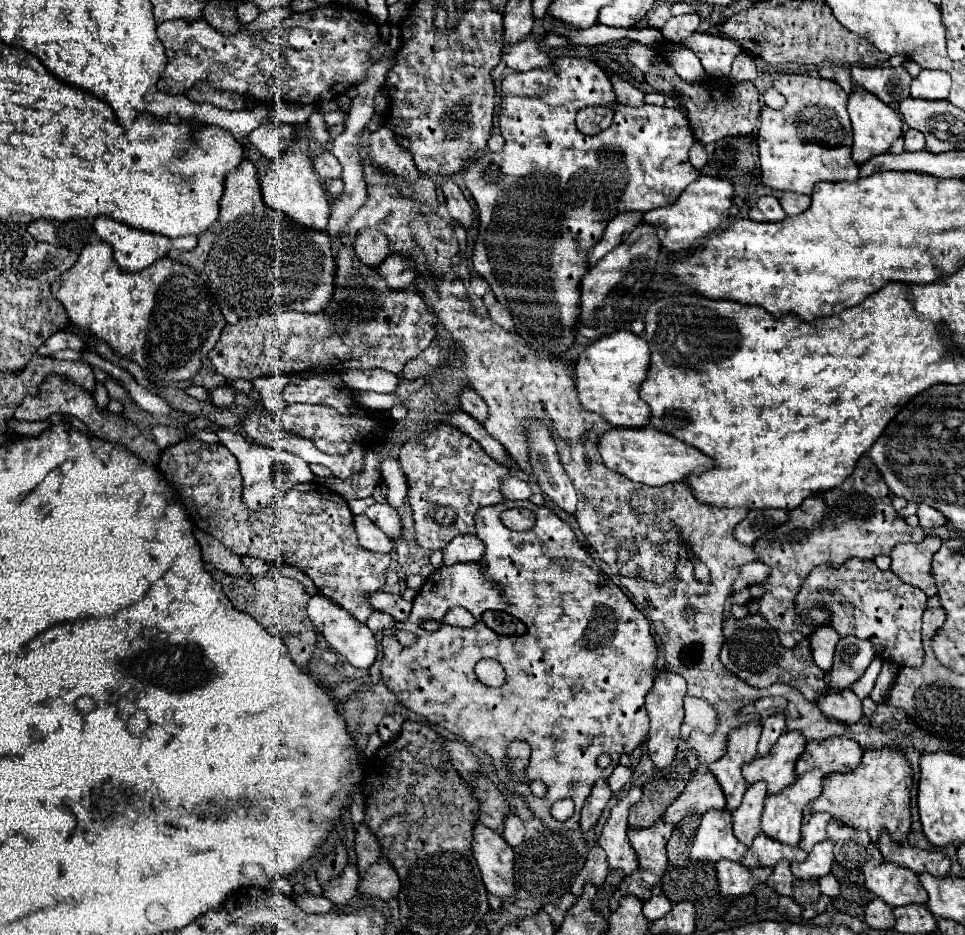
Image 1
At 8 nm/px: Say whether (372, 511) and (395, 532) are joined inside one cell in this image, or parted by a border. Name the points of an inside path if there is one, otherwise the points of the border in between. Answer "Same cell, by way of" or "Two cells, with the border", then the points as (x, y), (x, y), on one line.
Same cell, by way of (381, 508)

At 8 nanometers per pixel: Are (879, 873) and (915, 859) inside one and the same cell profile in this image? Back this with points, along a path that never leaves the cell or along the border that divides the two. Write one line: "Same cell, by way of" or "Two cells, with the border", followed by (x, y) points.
Two cells, with the border (884, 861), (892, 862), (897, 864), (897, 866), (904, 866), (919, 875)

